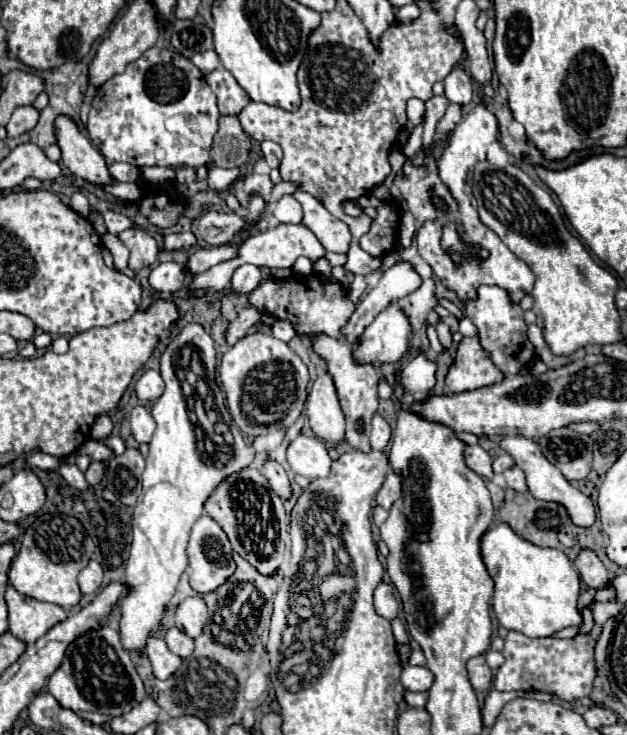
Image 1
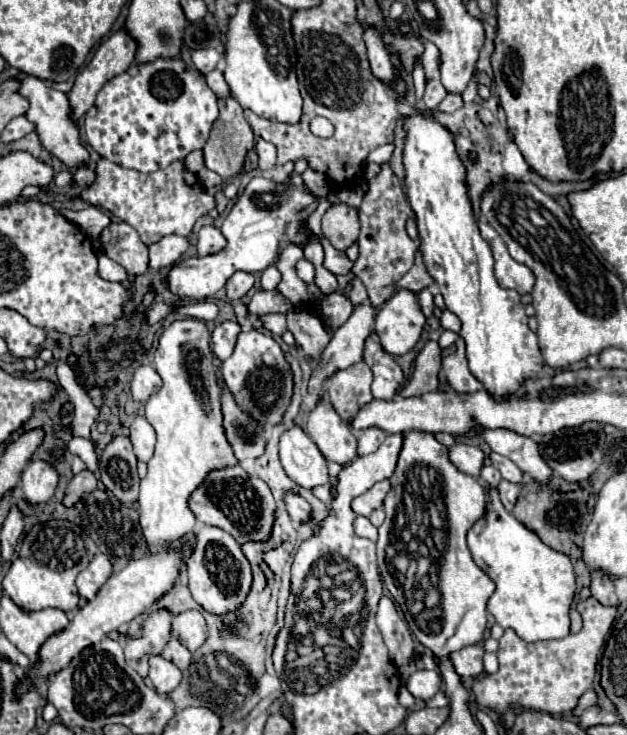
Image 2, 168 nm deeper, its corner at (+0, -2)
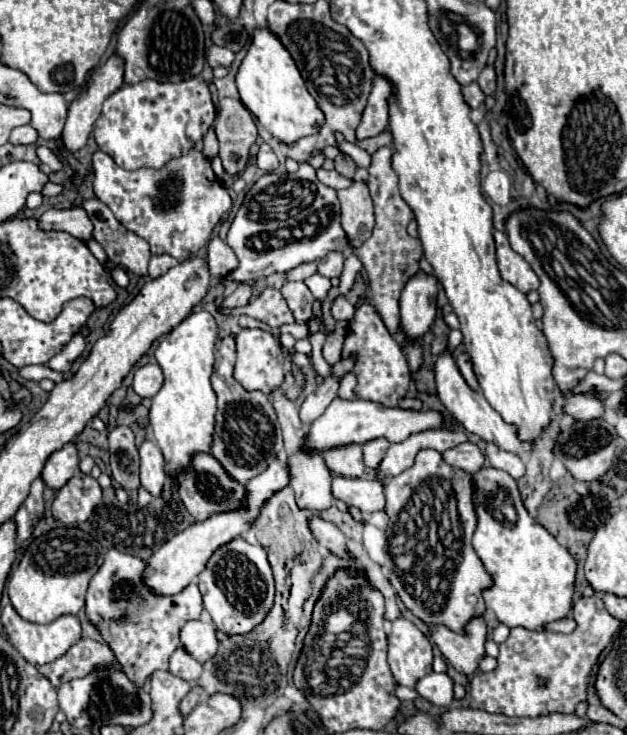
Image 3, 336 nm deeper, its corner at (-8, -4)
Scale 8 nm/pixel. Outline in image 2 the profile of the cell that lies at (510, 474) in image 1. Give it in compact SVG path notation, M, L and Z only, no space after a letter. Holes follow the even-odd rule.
M492 453L490 455L490 461L492 461L492 465L502 473L502 479L506 479L506 481L510 481L510 483L524 483L524 475L522 475L522 471L518 469L518 465L514 463L514 461L510 461L508 457L502 457L502 455L498 455L498 453Z

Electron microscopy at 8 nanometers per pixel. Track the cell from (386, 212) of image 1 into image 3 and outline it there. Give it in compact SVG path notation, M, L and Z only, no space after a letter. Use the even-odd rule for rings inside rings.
M382 147L382 149L372 153L372 161L368 165L368 173L370 173L368 187L370 187L370 195L372 195L372 201L374 201L376 225L372 229L372 237L366 239L360 247L356 247L354 255L362 261L366 273L368 273L372 303L380 311L380 315L384 319L384 325L388 327L390 335L404 349L404 355L408 359L408 367L414 373L424 363L424 347L416 337L410 337L402 329L398 299L400 299L400 291L404 289L406 281L420 269L418 261L422 257L422 243L420 243L420 239L414 239L414 237L410 237L406 233L408 215L410 215L410 221L412 221L414 213L412 213L412 209L408 209L408 203L398 193L398 175L394 173L390 159L392 159L392 149L390 147Z

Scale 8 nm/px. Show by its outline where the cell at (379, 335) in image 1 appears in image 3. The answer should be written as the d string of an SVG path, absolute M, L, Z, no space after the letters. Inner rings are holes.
M418 271L402 289L400 317L402 327L412 337L422 337L436 317L438 279L424 271ZM426 325L426 329L424 329Z

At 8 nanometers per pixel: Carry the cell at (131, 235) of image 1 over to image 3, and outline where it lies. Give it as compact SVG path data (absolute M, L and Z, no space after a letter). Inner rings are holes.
M96 197L84 199L80 207L88 213L94 225L92 237L100 243L108 261L124 267L128 273L146 275L150 261L148 243L120 225L110 209L106 209L106 205L102 205L102 201L98 201Z

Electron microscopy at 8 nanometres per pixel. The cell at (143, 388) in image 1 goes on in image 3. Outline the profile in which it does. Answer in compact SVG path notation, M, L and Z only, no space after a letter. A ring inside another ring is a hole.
M156 363L142 365L134 373L134 391L140 397L154 397L162 387L162 381L164 381L162 369Z

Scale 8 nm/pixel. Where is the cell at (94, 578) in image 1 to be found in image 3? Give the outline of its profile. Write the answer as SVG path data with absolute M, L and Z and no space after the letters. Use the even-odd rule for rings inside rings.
M110 549L104 557L102 567L90 579L86 593L88 621L110 645L110 649L122 663L126 677L138 687L142 687L156 669L168 669L170 655L180 647L182 625L190 619L200 619L202 615L202 595L196 583L190 583L174 597L158 597L158 593L150 593L150 589L142 585L144 569L144 559Z

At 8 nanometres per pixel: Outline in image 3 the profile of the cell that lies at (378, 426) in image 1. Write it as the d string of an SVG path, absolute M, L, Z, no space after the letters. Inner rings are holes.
M374 439L374 441L368 441L364 447L362 447L362 453L364 453L364 463L366 467L370 469L378 469L386 449L390 447L390 443L386 439Z

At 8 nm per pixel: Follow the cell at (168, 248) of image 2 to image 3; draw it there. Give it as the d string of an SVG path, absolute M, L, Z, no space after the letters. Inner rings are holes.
M154 255L154 257L150 259L148 277L150 277L150 279L160 277L160 275L164 275L170 267L174 267L176 263L178 263L178 261L176 261L174 257L170 257L170 255Z

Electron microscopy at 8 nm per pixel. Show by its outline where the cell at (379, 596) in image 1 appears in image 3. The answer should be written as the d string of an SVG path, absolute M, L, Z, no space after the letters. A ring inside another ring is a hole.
M408 619L392 623L388 643L388 665L400 685L414 687L416 681L432 671L432 643Z

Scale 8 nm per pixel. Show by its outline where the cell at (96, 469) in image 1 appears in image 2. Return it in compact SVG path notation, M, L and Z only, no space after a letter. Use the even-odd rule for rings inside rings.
M82 471L74 475L74 479L66 487L66 505L74 505L82 493L92 493L98 485L98 479L92 471Z

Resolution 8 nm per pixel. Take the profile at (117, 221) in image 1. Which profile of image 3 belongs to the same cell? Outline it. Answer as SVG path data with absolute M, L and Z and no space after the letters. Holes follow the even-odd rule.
M70 207L70 209L48 209L36 217L38 227L42 231L66 231L80 241L88 243L92 239L92 223L84 209Z

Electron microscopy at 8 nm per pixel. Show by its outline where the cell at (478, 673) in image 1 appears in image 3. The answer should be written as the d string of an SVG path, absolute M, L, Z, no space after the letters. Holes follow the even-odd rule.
M472 617L466 623L464 633L454 633L444 625L430 625L430 637L442 651L442 655L452 663L460 673L472 675L478 669L484 653L486 641L486 619Z

